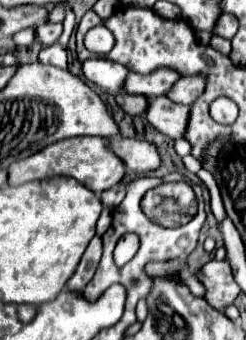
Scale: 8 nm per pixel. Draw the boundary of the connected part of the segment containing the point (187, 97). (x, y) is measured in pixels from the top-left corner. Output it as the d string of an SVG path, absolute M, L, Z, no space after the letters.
M200 75L180 77L174 87L166 93L166 97L178 105L192 105L204 91L204 79Z

